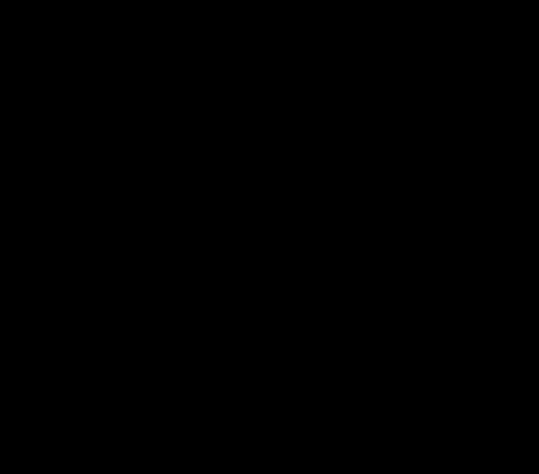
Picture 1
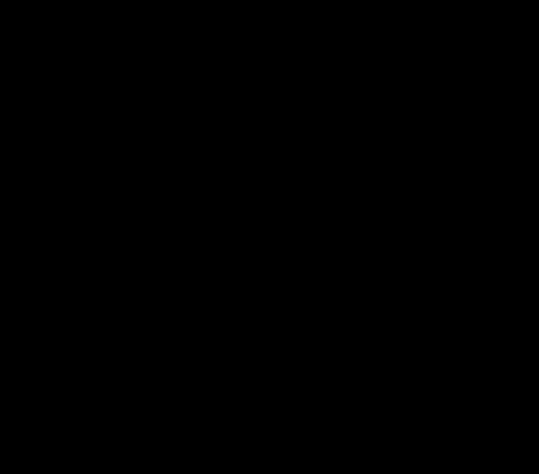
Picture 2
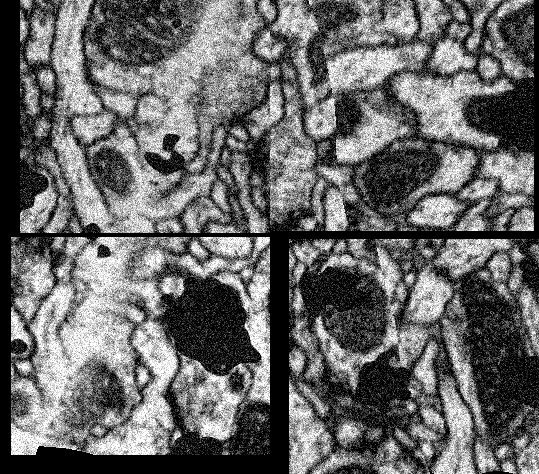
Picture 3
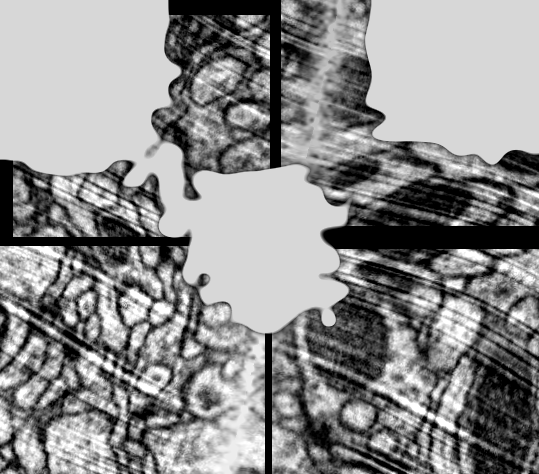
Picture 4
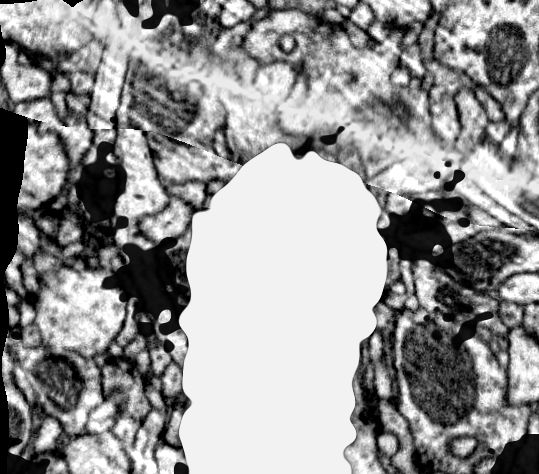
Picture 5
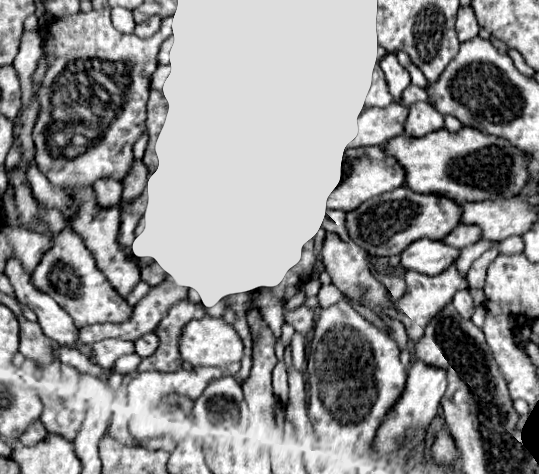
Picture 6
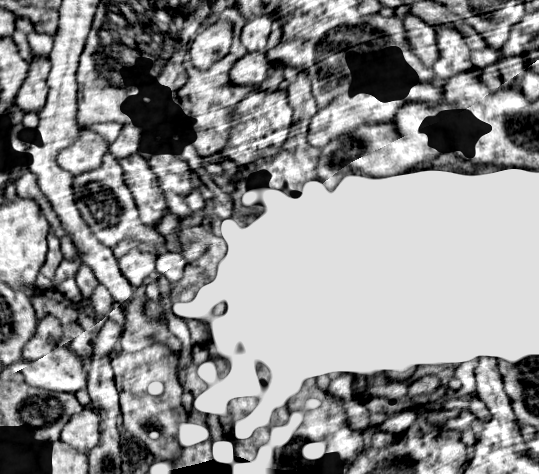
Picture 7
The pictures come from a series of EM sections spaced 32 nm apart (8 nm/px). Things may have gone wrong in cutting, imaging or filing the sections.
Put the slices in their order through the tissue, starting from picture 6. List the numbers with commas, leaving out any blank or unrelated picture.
6, 3, 5, 7, 4

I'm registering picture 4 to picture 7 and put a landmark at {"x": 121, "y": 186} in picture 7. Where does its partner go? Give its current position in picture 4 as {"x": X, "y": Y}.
{"x": 137, "y": 224}

